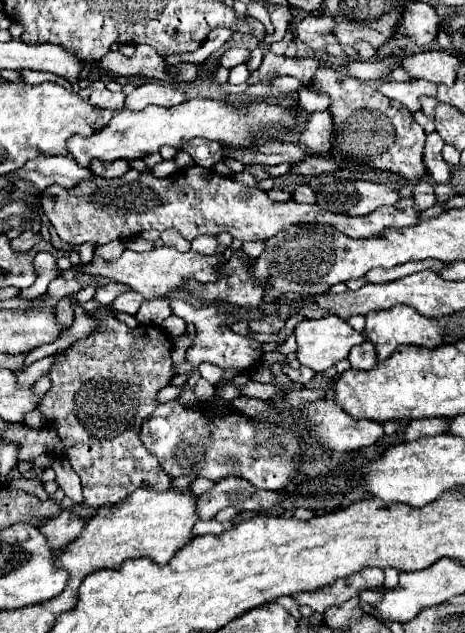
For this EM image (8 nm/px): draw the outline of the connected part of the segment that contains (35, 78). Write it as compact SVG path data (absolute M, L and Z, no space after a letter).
M20 72L20 76L22 76L22 80L24 82L30 82L30 84L40 84L40 82L46 82L46 80L52 80L52 82L60 82L62 86L66 86L66 88L70 88L70 84L64 80L64 78L60 78L60 76L54 76L54 74L46 74L46 72Z

